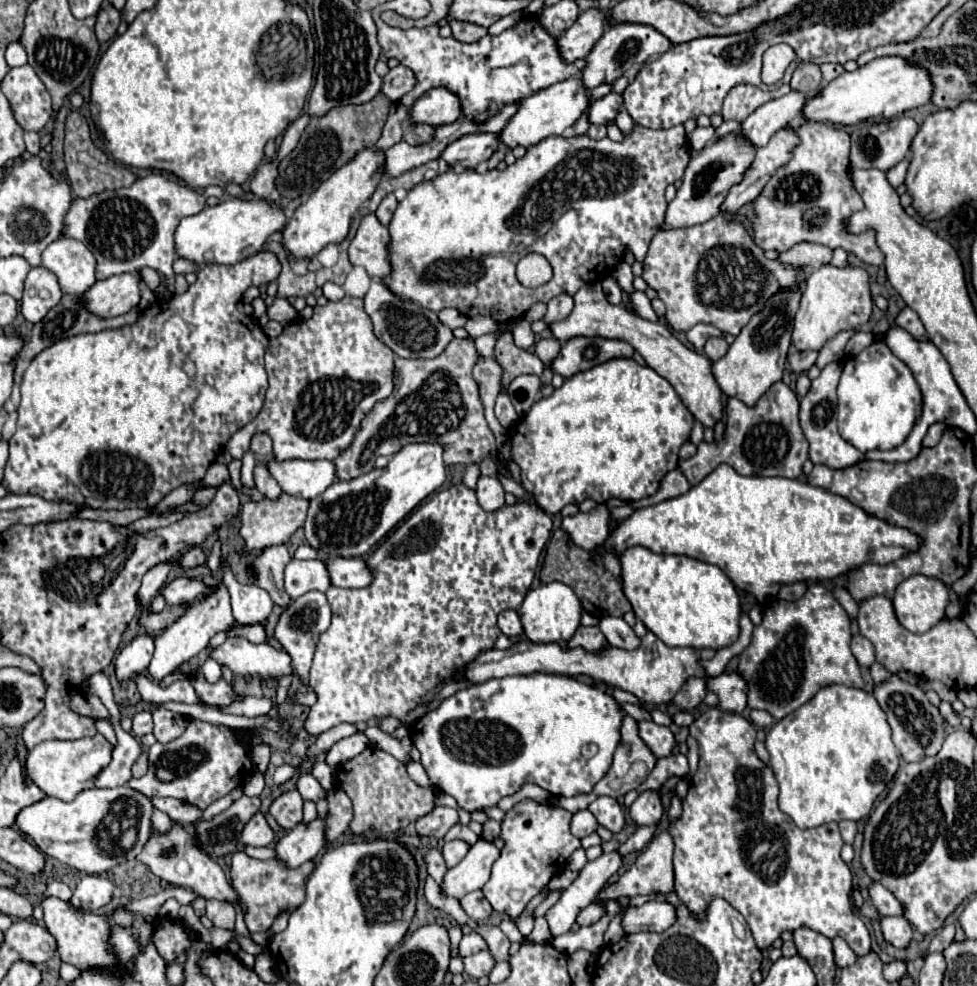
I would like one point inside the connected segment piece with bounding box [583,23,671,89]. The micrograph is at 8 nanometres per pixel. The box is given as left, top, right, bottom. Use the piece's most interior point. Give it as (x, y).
(622, 44)

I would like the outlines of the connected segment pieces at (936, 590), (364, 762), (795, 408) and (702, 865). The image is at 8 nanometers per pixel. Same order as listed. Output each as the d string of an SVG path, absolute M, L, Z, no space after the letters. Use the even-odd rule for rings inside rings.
M925 575L905 579L893 597L897 621L911 633L925 633L937 625L945 617L947 603L947 587Z
M367 747L361 755L343 763L335 771L335 781L353 803L353 821L349 825L349 833L375 831L381 837L391 837L435 807L435 791L431 787L417 785L407 775L401 761L377 747Z
M775 383L757 403L757 407L747 407L735 397L727 399L727 421L725 437L721 443L699 443L697 455L679 461L679 469L689 479L691 485L701 483L715 467L721 463L731 465L741 475L763 475L763 477L789 477L797 479L801 475L807 455L807 439L799 427L799 399L785 385Z
M709 709L689 727L689 735L699 743L699 771L691 779L683 815L669 827L675 841L675 893L697 915L701 915L713 897L729 901L745 919L759 949L767 949L783 931L809 927L825 937L843 937L857 955L871 951L871 937L855 913L851 901L851 869L841 859L843 839L837 823L815 829L799 829L777 807L779 785L773 771L755 755L755 729L741 715Z

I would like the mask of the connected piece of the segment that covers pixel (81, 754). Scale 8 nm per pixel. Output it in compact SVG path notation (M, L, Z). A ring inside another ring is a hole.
M97 733L97 737L83 737L75 741L43 741L33 747L25 761L25 775L41 789L45 795L71 801L83 789L95 785L97 775L111 763L111 745Z

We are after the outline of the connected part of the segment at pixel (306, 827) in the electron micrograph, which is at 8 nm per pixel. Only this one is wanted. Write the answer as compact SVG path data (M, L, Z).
M317 817L311 823L299 823L277 843L277 859L287 867L299 867L319 857L325 849L325 819Z

